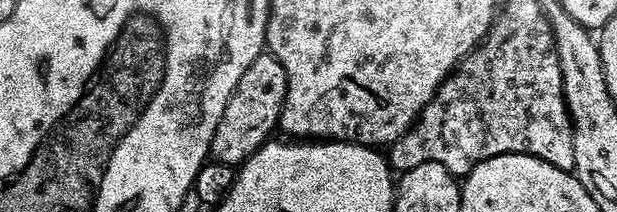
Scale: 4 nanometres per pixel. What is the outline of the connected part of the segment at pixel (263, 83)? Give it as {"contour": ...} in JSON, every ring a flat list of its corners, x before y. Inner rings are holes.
{"contour":[[263,51,255,59,255,63,251,63,251,67,247,67,247,71,243,71,243,79,239,79,239,87,235,87,227,107,223,107,223,119,219,119,219,127,215,127,215,135,211,139,209,148,212,160,234,167,240,166,241,162,246,161,260,145,270,140,272,133,269,132,278,128,277,120,281,114,286,91,287,71,283,67,283,63,279,63,279,59,275,59,272,53]]}

